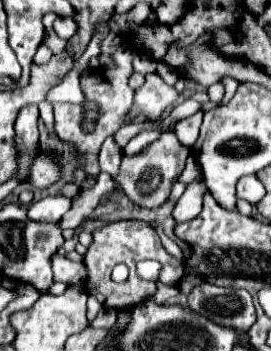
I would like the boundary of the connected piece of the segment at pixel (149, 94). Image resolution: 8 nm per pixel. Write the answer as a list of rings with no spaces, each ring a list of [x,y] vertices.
[[[148,74],[146,82],[136,90],[136,112],[148,120],[158,120],[178,98],[178,90],[170,88],[158,74]]]

